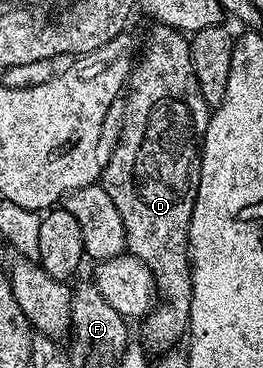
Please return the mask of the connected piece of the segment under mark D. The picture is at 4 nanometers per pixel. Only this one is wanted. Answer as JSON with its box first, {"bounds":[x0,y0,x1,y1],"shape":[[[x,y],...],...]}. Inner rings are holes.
{"bounds":[102,24,210,352],"shape":[[[156,24],[153,25],[153,27],[153,30],[145,36],[144,42],[142,38],[142,45],[138,50],[138,57],[135,59],[126,81],[126,97],[123,99],[123,102],[125,101],[124,119],[120,122],[120,139],[117,140],[116,147],[112,150],[112,155],[110,155],[109,158],[107,155],[106,161],[103,163],[102,185],[104,191],[110,196],[110,200],[114,200],[114,208],[118,208],[118,216],[122,216],[124,245],[127,253],[132,254],[138,260],[142,260],[142,264],[151,272],[152,278],[156,282],[156,292],[159,298],[139,323],[139,326],[141,325],[141,339],[139,338],[139,341],[143,343],[149,351],[168,352],[175,347],[172,345],[174,345],[179,338],[181,341],[181,339],[185,337],[188,328],[190,296],[192,295],[192,266],[188,263],[188,225],[190,224],[190,216],[194,212],[196,193],[200,187],[200,147],[204,145],[204,133],[208,127],[210,107],[206,104],[206,100],[202,100],[202,92],[198,88],[198,76],[194,76],[194,64],[192,63],[190,48],[188,47],[189,39],[185,37],[181,31],[172,30],[169,26]]]}

